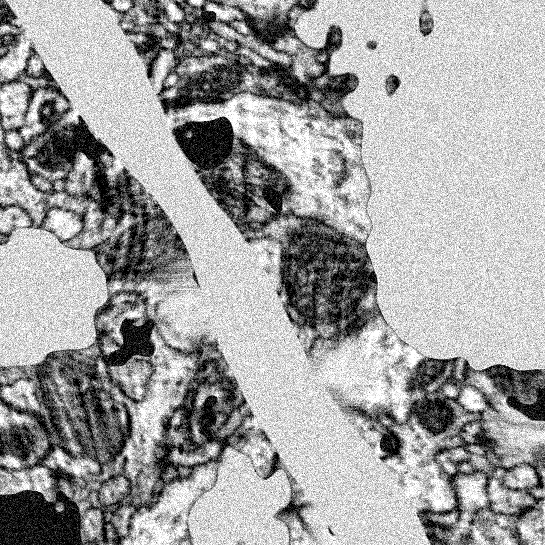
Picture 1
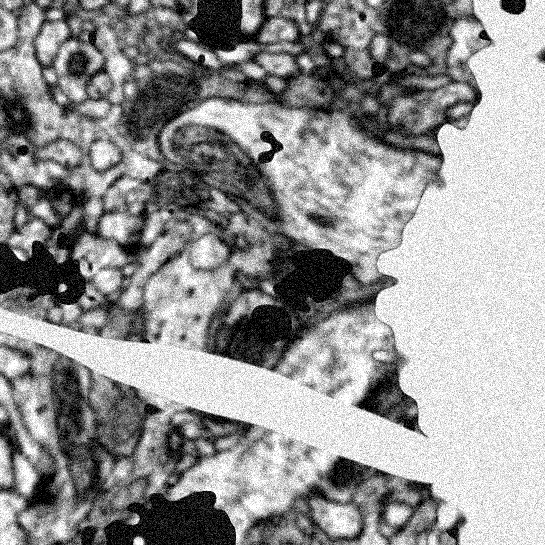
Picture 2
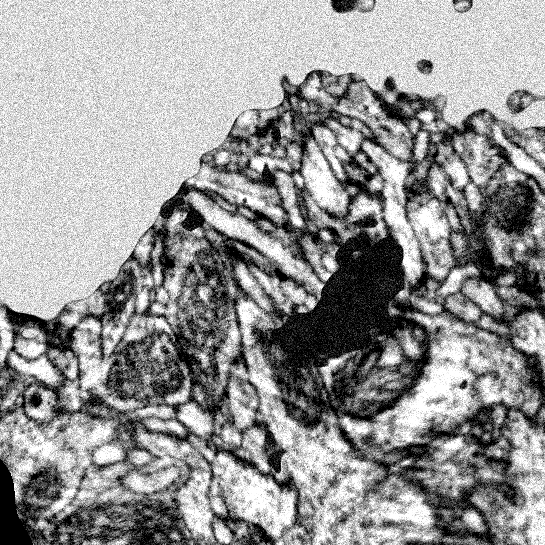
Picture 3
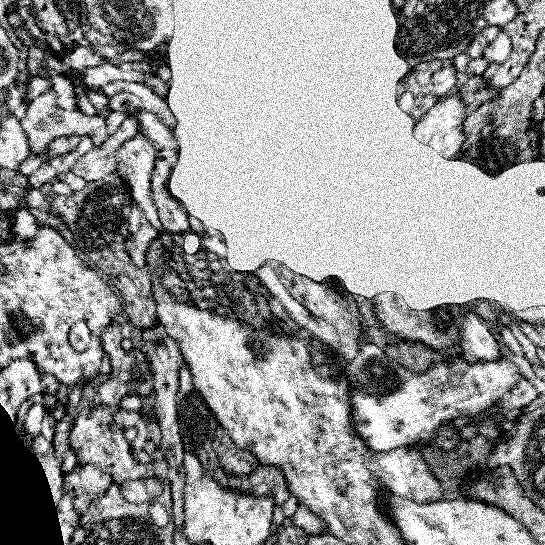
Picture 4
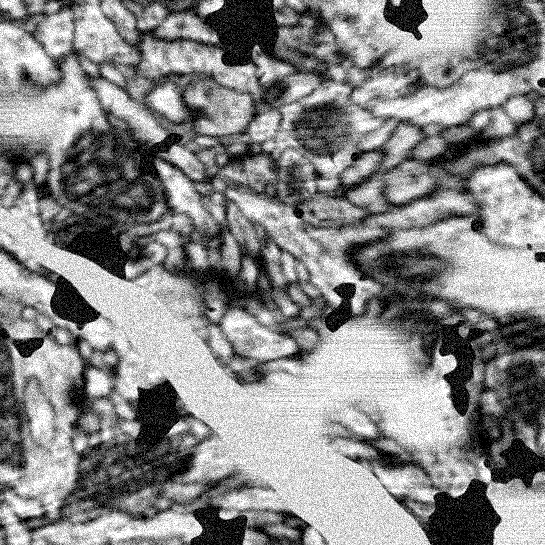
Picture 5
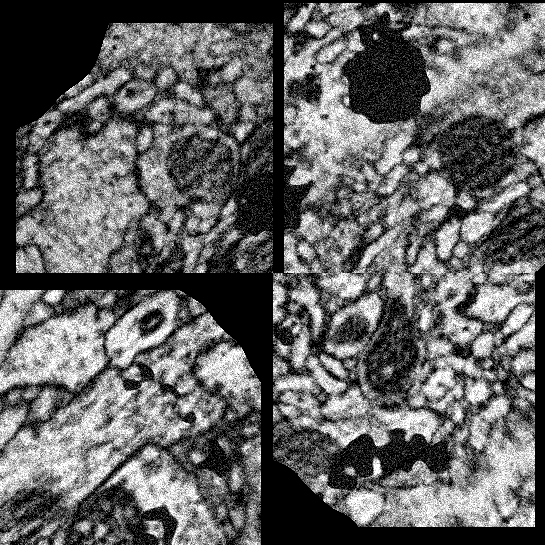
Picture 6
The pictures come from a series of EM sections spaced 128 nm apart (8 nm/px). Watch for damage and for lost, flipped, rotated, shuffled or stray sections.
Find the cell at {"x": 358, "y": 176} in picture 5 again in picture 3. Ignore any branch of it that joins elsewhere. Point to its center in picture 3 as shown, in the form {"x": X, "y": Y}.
{"x": 198, "y": 421}

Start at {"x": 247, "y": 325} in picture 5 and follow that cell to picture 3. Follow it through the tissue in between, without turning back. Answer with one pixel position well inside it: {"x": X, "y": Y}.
{"x": 324, "y": 186}

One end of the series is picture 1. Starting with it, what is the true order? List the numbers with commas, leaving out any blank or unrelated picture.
1, 2, 4, 6, 3, 5

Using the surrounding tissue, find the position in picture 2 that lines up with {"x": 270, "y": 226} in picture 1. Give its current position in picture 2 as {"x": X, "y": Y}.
{"x": 241, "y": 219}

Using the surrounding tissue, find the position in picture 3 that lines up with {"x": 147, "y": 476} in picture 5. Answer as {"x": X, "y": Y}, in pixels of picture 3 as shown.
{"x": 398, "y": 119}

